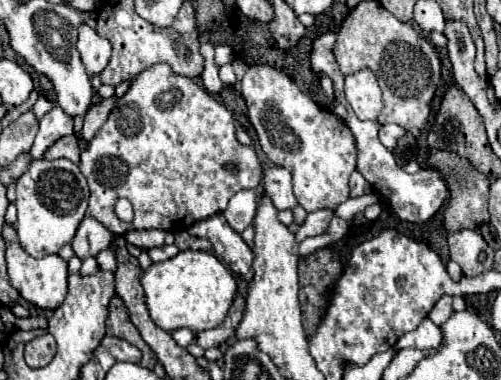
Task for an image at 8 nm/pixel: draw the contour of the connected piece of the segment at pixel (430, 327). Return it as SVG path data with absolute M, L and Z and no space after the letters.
M424 318L424 322L414 330L404 334L398 342L396 342L396 350L402 348L436 348L442 342L442 330L440 326L436 326L430 318Z

